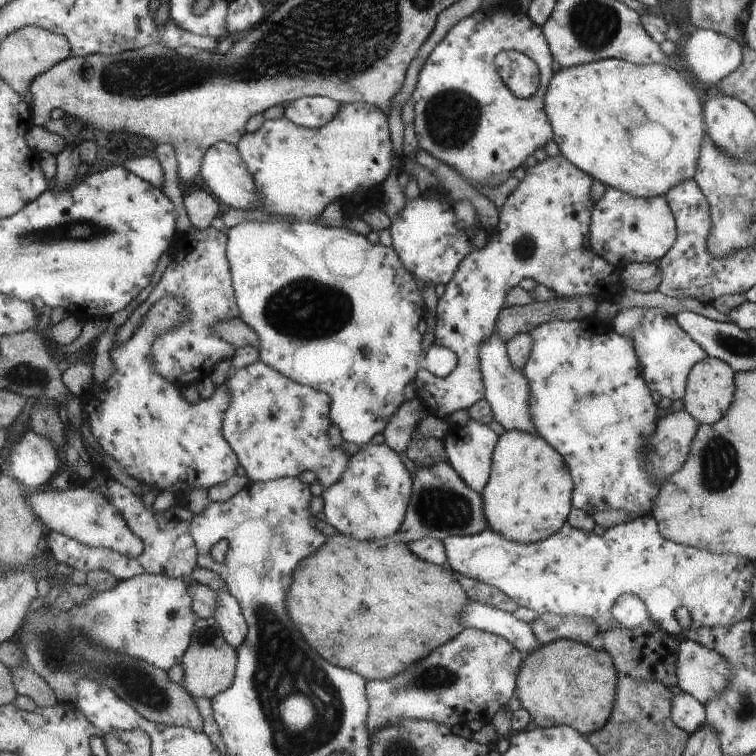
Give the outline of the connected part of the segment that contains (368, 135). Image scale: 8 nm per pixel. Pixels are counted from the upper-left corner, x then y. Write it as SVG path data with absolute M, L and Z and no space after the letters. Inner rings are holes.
M363 102L342 104L343 110L339 116L325 127L315 129L303 127L285 115L278 120L268 119L258 132L246 133L246 136L237 144L263 192L265 204L260 209L282 214L288 218L294 216L296 220L306 223L318 218L336 200L341 199L346 210L352 201L350 196L358 194L362 186L370 188L373 206L396 160L390 120L381 108L373 104Z

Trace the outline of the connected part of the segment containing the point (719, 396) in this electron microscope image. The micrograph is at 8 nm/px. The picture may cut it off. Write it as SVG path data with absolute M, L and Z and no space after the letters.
M706 357L695 364L687 376L684 410L702 425L718 422L732 404L735 391L735 372L726 361Z

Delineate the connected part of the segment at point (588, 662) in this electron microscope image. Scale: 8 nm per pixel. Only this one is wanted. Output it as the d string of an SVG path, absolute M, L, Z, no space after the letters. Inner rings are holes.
M560 639L542 644L537 651L528 655L517 677L517 698L531 716L533 725L544 728L566 725L586 736L599 731L611 717L615 705L617 674L612 657L605 650L596 651L584 643Z

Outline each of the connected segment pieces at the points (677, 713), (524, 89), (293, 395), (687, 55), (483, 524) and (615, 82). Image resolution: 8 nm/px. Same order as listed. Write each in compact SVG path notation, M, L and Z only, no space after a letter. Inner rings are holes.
M678 694L672 699L671 717L675 725L691 735L705 724L705 706L693 696Z
M506 50L497 60L500 78L519 99L532 98L539 89L541 74L537 64L524 53Z
M262 360L238 371L235 377L227 381L232 397L223 422L223 436L239 454L240 462L252 480L275 481L284 477L297 477L313 470L324 493L340 482L351 465L352 456L344 452L342 444L337 448L330 446L328 430L333 423L331 408L334 405L331 394L300 384Z
M697 29L678 49L687 70L695 74L698 82L710 87L740 66L741 48L738 41L712 29Z
M440 461L431 467L420 467L413 473L414 492L400 536L408 542L422 539L442 539L470 536L486 532L490 526L483 494L476 492L450 461Z
M606 59L601 61L596 61L593 63L588 63L585 65L578 65L577 67L570 67L567 69L560 69L558 73L555 74L549 88L545 95L545 106L548 114L548 118L555 131L554 141L558 144L560 153L562 153L575 167L589 174L593 179L599 180L602 184L605 184L607 188L613 188L623 193L629 194L633 197L638 198L654 198L663 197L671 188L679 185L681 182L692 179L694 173L697 169L697 162L700 156L701 142L703 141L703 136L705 135L705 123L703 120L703 102L700 99L702 93L699 93L694 89L690 83L688 83L684 77L669 65L664 65L662 63L649 64L649 65L635 65L634 63L620 60L620 59ZM640 124L658 124L658 130L662 130L658 134L658 160L654 158L648 158L640 152L636 152L630 144L630 132L640 126Z

